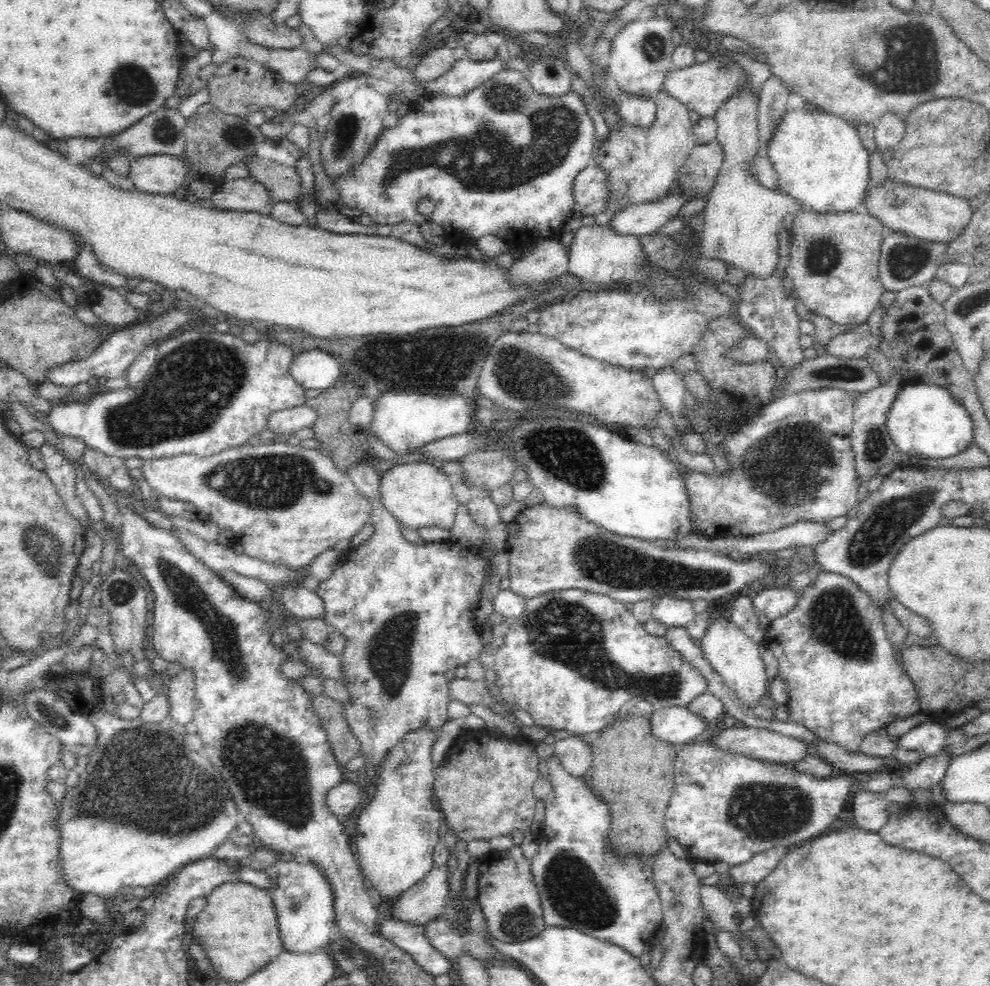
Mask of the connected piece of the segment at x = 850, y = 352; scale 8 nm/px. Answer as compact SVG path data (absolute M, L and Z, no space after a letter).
M866 325L855 327L853 331L834 336L820 349L821 352L838 358L866 357L868 348L877 343Z

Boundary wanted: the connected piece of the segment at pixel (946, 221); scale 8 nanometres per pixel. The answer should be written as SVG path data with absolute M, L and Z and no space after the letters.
M889 180L869 190L864 204L864 211L878 217L887 232L902 233L934 244L948 244L956 240L966 230L973 214L969 199Z

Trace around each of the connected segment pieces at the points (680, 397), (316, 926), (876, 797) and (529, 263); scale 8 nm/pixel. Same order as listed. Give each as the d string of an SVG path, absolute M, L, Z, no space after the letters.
M670 365L659 368L658 372L652 376L651 382L657 390L659 398L665 403L665 408L671 414L678 432L692 431L689 422L685 418L681 418L679 414L687 391L683 376Z
M294 858L281 859L268 870L274 882L274 892L269 892L278 915L283 947L290 951L311 951L331 945L330 930L336 926L334 913L334 886L321 866L310 859L298 862Z
M894 786L886 794L872 794L855 789L853 796L853 815L856 826L874 832L879 832L886 823L889 813L887 809L893 803L904 807L912 800L912 794L907 790Z
M552 236L538 240L526 258L514 262L511 268L511 280L515 284L540 282L540 280L562 278L568 274L571 246Z

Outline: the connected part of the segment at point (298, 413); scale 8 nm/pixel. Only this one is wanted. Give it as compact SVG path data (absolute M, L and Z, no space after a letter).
M296 406L271 415L268 429L277 433L278 437L286 438L293 432L302 430L302 428L311 429L318 416L318 410L310 406Z

